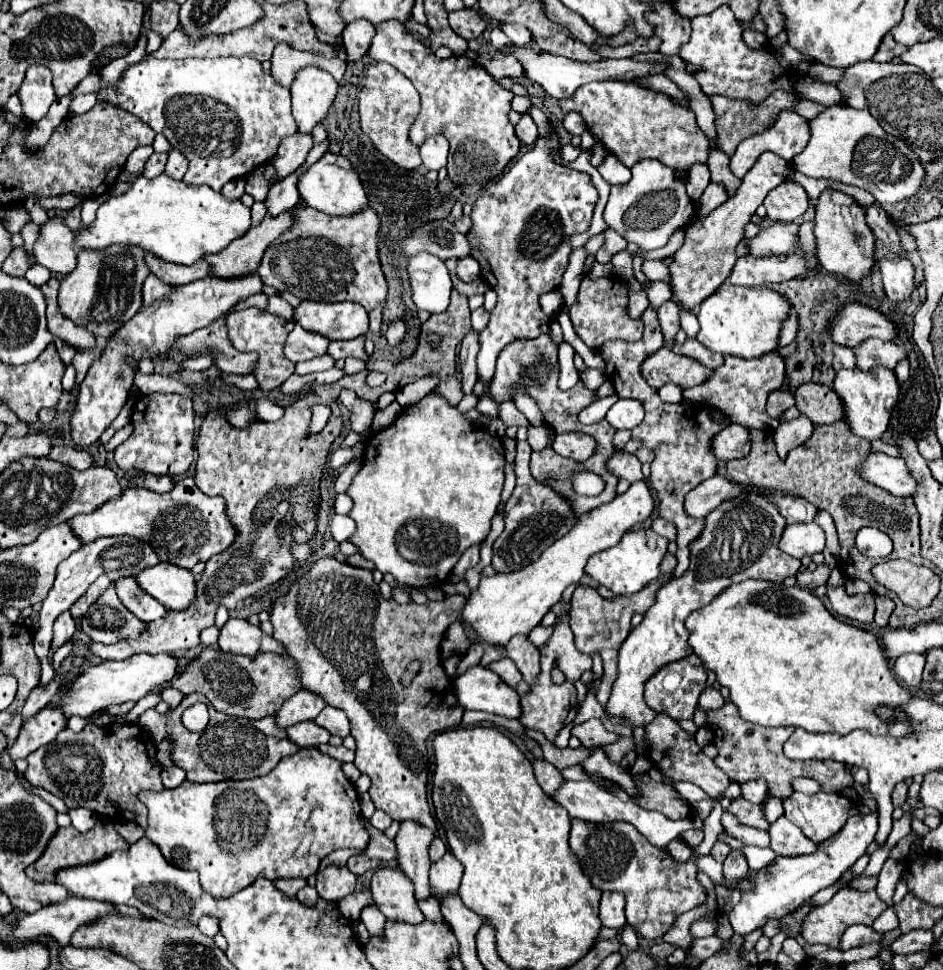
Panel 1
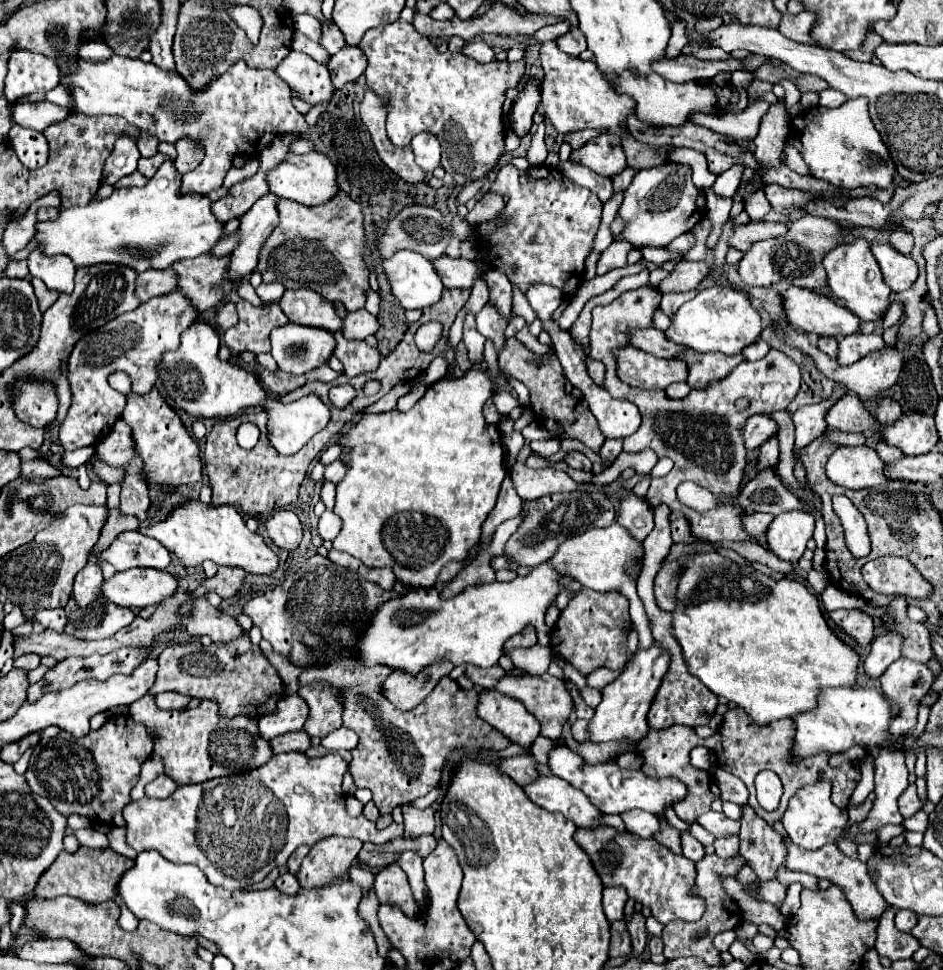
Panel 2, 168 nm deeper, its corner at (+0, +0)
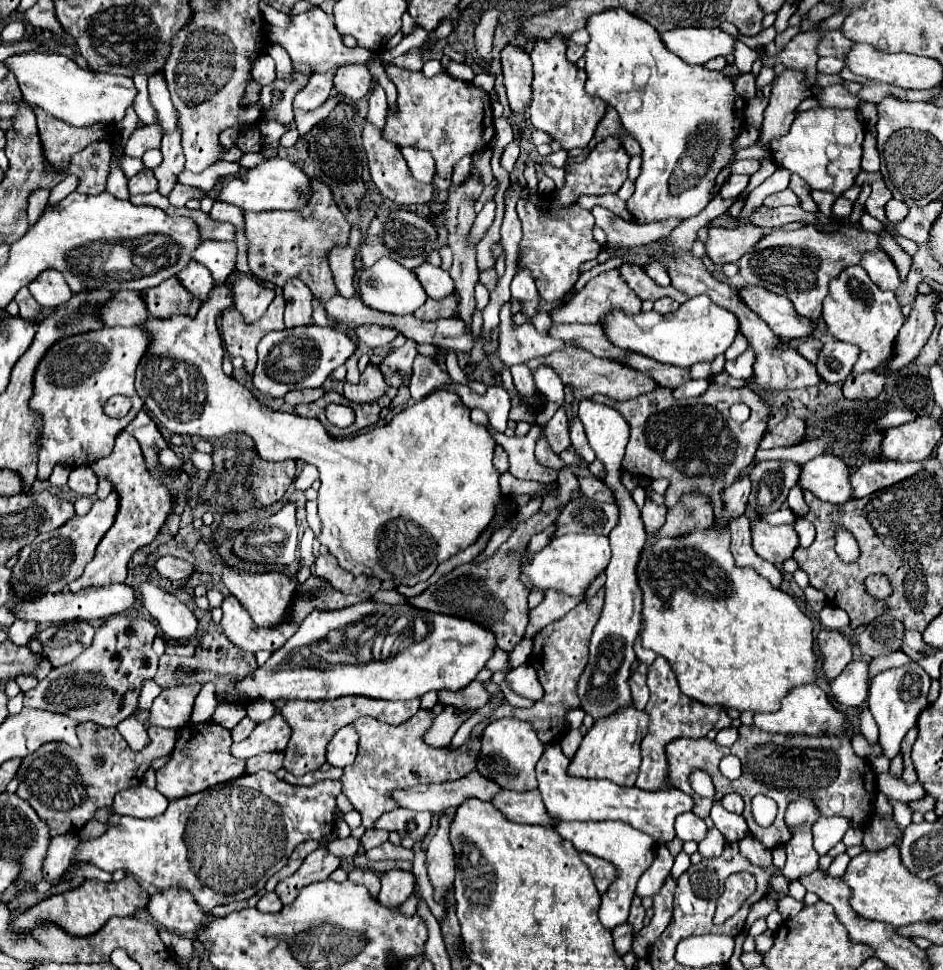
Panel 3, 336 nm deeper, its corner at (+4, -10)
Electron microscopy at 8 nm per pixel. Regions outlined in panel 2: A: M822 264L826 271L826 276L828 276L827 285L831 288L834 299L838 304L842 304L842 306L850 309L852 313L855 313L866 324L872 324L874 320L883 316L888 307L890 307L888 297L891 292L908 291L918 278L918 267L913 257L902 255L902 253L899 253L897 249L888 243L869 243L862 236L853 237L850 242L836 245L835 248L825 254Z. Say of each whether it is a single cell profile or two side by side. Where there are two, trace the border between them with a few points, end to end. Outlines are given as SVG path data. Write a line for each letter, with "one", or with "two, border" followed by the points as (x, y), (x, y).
A: two, border (871, 243), (870, 251), (878, 264), (884, 282), (892, 291)

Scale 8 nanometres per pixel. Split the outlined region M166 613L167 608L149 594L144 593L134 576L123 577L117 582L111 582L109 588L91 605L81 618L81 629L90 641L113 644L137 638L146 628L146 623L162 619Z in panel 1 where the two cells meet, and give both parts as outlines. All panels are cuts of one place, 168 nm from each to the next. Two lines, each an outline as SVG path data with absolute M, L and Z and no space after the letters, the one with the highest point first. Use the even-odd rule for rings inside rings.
M134 576L119 578L116 582L116 593L125 608L145 623L157 621L166 616L167 608L149 594L144 593Z
M116 582L97 598L81 618L84 634L96 643L113 644L137 638L146 623L125 608L116 593Z

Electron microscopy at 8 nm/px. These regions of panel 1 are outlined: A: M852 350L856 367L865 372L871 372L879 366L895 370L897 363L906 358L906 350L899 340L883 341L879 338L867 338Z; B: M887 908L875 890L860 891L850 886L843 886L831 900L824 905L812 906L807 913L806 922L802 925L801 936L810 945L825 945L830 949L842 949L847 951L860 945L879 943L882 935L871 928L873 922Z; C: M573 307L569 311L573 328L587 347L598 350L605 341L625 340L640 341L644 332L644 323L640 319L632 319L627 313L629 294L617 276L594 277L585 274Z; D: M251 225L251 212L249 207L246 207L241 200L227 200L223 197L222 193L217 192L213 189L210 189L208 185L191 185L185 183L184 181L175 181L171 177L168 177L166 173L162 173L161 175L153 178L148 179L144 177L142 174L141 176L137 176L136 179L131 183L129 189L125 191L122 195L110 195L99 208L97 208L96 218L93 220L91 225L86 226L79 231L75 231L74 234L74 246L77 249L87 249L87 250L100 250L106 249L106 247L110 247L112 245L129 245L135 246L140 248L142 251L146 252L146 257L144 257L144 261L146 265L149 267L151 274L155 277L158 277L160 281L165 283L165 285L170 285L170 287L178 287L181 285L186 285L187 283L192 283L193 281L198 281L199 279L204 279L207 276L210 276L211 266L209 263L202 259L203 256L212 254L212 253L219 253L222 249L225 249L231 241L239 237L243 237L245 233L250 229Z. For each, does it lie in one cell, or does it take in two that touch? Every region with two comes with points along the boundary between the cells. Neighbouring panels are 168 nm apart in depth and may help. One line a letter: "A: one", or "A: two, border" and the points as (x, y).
A: one
B: two, border (870, 926), (861, 923), (851, 925), (840, 937), (840, 948)
C: one
D: two, border (146, 254), (154, 254), (162, 260), (186, 265), (193, 264), (201, 259)

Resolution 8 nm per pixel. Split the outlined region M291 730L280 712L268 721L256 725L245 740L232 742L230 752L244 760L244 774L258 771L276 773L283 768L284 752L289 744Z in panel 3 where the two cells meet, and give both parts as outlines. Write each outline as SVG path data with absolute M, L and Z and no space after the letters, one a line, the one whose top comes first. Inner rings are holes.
M280 712L268 721L256 725L245 740L232 742L230 752L236 759L247 760L255 755L270 752L285 752L291 730Z
M284 752L262 753L244 760L244 774L251 775L258 771L276 773L283 768Z

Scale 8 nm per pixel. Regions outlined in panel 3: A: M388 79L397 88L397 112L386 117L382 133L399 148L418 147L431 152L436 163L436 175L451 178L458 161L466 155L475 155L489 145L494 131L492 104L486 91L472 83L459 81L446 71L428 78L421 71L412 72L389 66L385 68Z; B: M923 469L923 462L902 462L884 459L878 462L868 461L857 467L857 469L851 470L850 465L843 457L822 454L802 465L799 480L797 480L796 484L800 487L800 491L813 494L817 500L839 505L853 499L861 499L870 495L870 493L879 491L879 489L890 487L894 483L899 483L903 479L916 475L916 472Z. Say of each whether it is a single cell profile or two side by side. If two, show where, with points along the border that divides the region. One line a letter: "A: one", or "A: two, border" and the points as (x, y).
A: one
B: two, border (851, 470), (849, 475), (851, 499)

